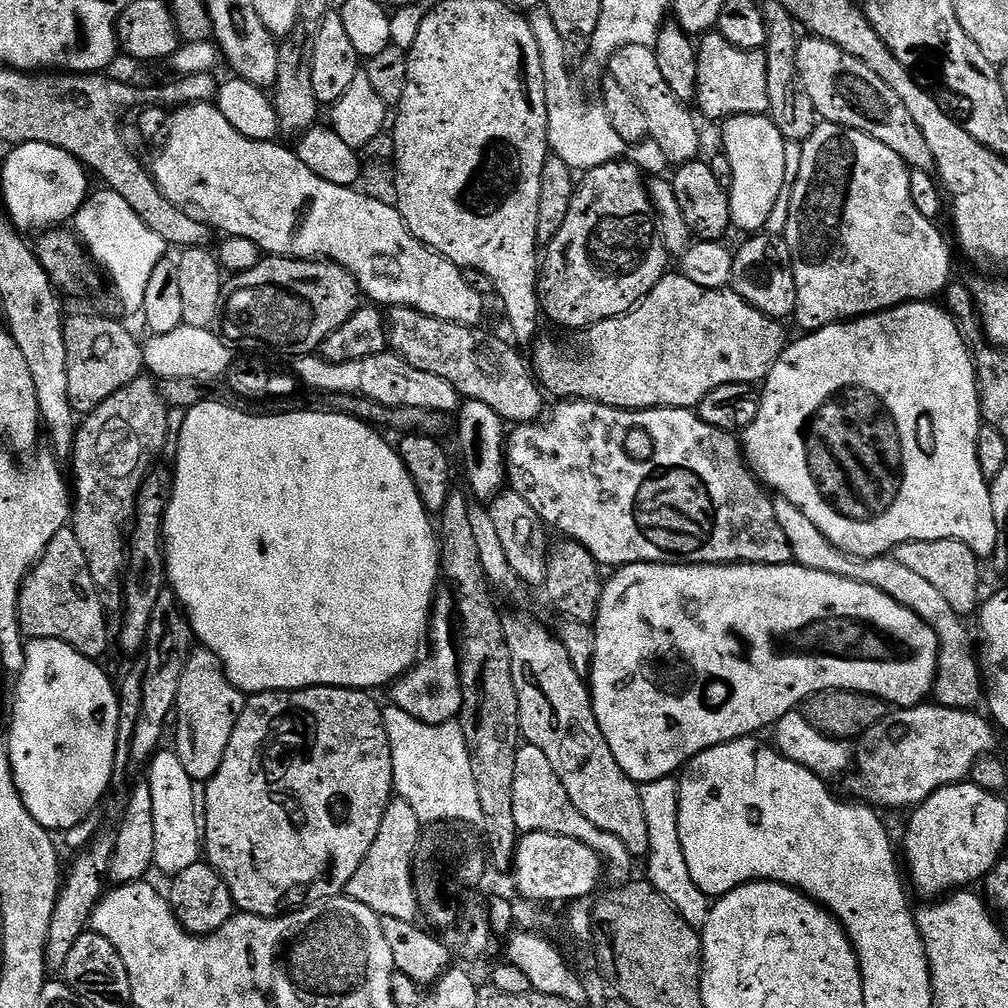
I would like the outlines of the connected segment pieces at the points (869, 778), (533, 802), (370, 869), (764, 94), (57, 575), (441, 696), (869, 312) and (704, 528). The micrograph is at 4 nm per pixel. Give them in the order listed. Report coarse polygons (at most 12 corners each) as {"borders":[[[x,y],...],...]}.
{"borders":[[[889,711],[855,745],[856,792],[912,810],[997,751],[975,711]],[[519,745],[514,822],[590,846],[616,872],[634,857],[582,818],[538,746]],[[393,798],[346,895],[415,921],[422,825]],[[698,40],[695,107],[708,120],[768,111],[763,51]],[[74,530],[20,591],[21,632],[99,661],[102,593]],[[437,587],[432,653],[390,685],[391,703],[427,724],[451,724],[463,690],[455,594]],[[817,123],[782,235],[805,333],[939,297],[952,252],[870,134]],[[560,400],[509,489],[601,566],[791,564],[733,433]]]}

